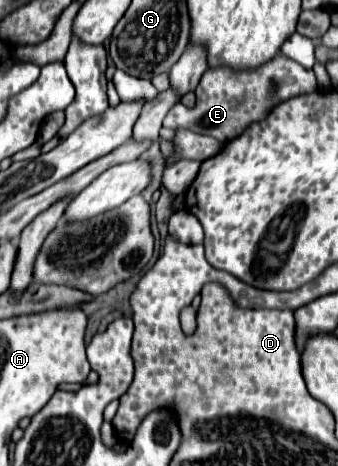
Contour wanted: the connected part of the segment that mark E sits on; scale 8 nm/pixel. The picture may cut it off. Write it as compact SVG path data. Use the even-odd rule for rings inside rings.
M281 54L279 58L275 58L275 62L267 62L263 70L251 70L251 74L241 74L239 78L227 74L227 70L205 70L201 78L201 88L195 90L197 94L195 108L185 108L179 102L165 116L163 126L169 130L175 130L175 126L183 126L197 134L213 136L219 142L229 142L239 134L243 134L247 126L255 122L263 122L277 104L293 96L311 94L315 90L317 90L317 82L313 70L307 70L297 62L283 58Z

